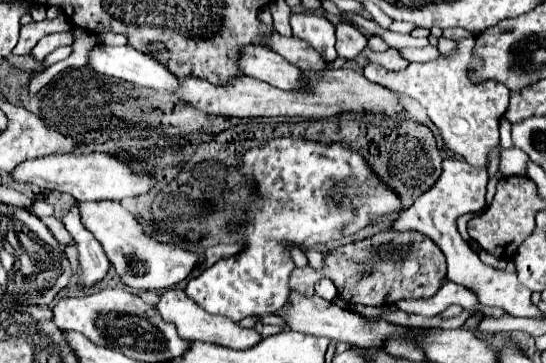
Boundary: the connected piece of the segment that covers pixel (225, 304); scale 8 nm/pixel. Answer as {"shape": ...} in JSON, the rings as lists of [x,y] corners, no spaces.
{"shape":[[[272,139],[266,145],[258,149],[250,149],[240,159],[242,173],[252,173],[258,183],[260,201],[252,205],[248,211],[248,219],[240,225],[240,241],[246,249],[236,255],[222,259],[214,263],[212,267],[204,269],[196,279],[190,279],[186,285],[186,295],[194,299],[200,307],[204,307],[208,313],[226,315],[232,321],[240,321],[248,315],[256,313],[274,313],[284,305],[284,299],[288,297],[288,275],[294,267],[290,253],[284,249],[288,243],[298,243],[304,249],[322,245],[326,247],[328,241],[354,235],[362,227],[368,225],[368,219],[372,215],[390,215],[392,211],[400,209],[400,199],[372,175],[372,169],[362,163],[360,155],[346,143],[340,145],[322,145],[322,143],[310,143],[302,139]]]}

